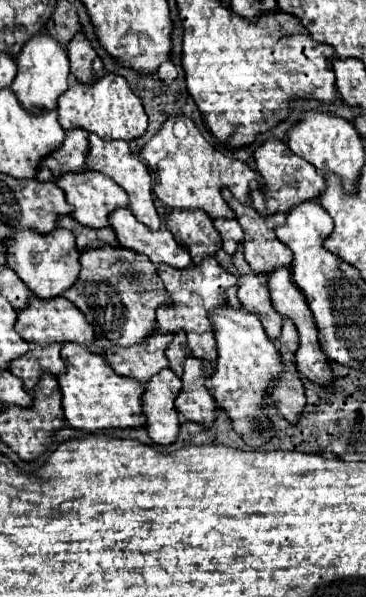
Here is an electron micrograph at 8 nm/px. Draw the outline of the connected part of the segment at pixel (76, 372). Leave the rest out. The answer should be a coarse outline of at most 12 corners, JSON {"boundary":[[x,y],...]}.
{"boundary":[[63,343],[57,381],[73,429],[145,425],[143,383]]}

